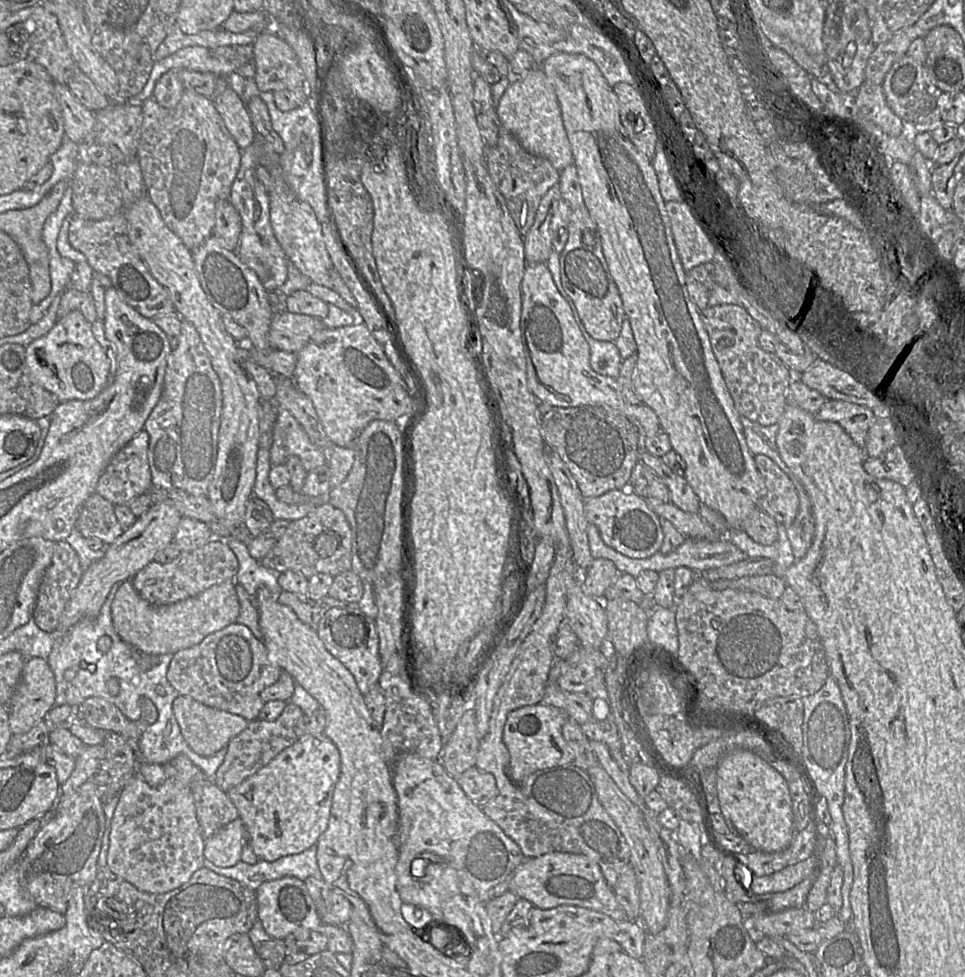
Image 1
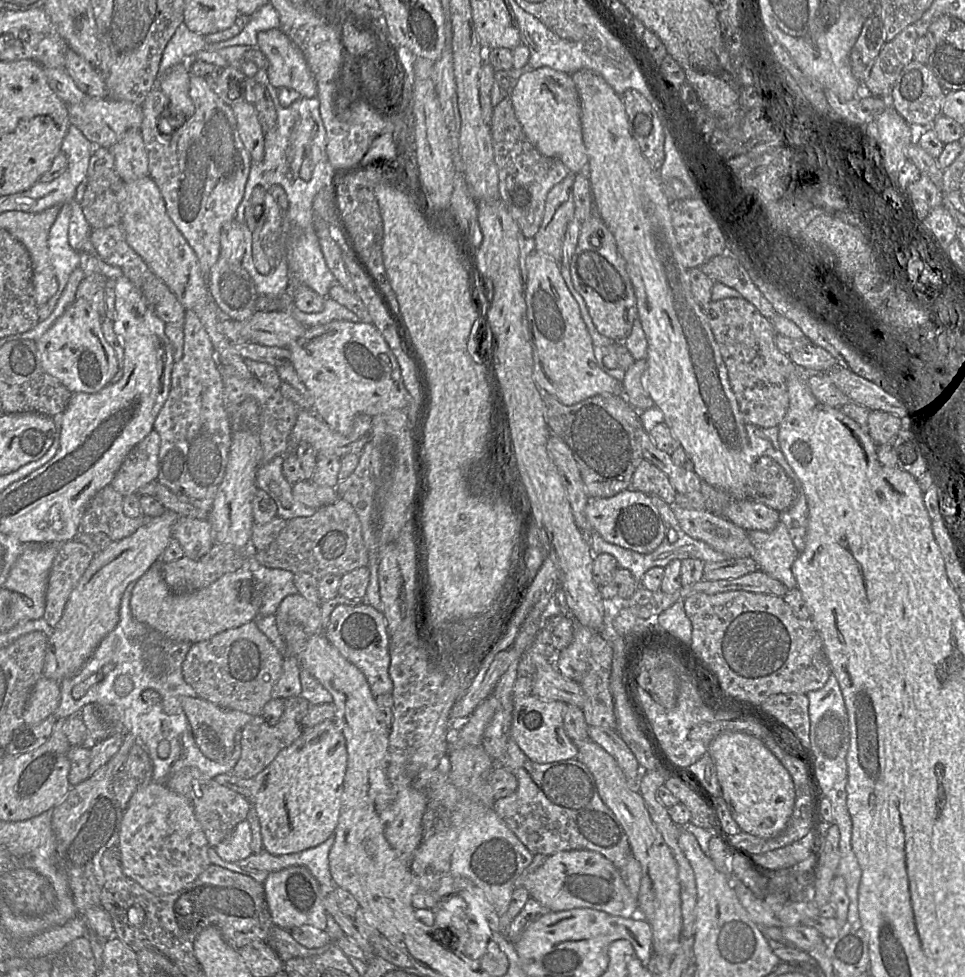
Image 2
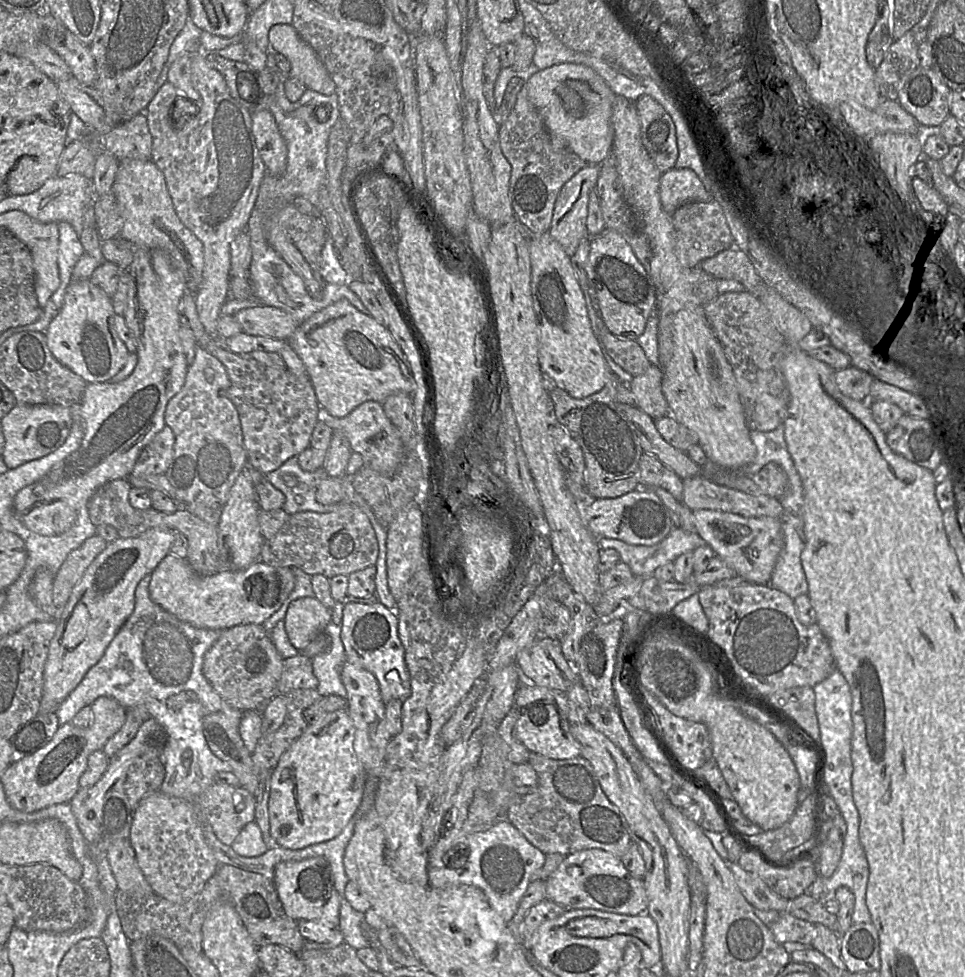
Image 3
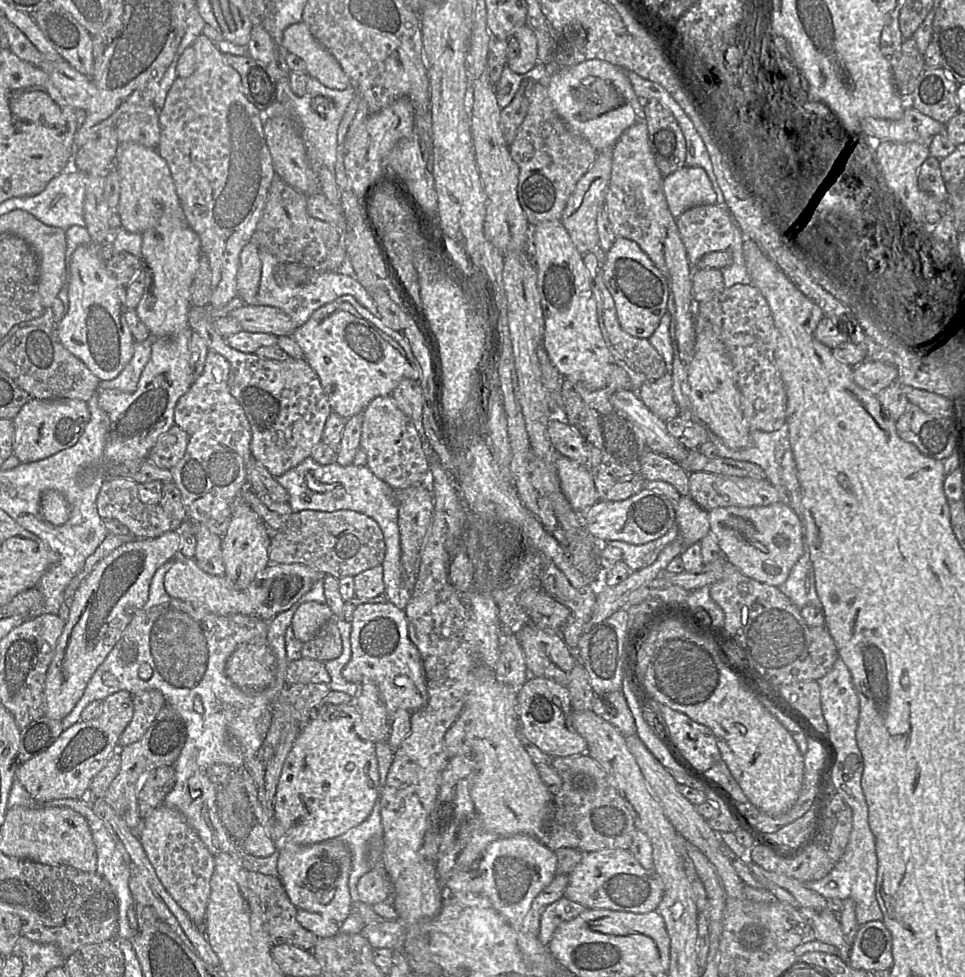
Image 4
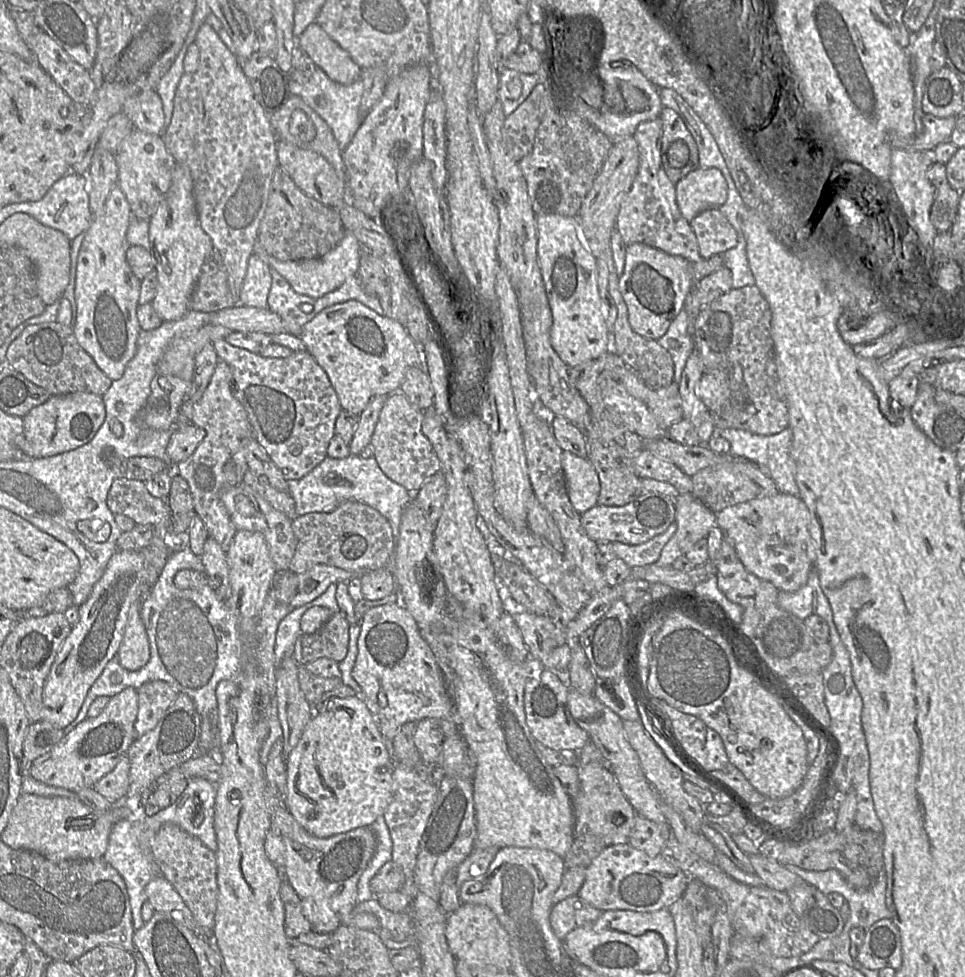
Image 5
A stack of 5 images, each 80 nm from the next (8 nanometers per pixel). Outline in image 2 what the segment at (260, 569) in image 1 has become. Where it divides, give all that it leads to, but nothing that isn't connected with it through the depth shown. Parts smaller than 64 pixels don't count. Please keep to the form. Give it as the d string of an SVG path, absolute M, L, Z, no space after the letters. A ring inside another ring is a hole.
M254 555L245 557L244 564L252 571L256 580L265 584L260 616L276 616L281 601L288 595L298 594L293 572L284 569L271 572L267 569L273 568L260 565Z

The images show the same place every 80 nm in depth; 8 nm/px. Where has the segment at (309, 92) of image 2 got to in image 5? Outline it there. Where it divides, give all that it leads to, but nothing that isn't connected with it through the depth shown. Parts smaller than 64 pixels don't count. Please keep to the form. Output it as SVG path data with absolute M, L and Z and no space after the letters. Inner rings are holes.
M317 23L308 25L298 36L297 45L337 83L348 85L361 75L362 69L350 54Z

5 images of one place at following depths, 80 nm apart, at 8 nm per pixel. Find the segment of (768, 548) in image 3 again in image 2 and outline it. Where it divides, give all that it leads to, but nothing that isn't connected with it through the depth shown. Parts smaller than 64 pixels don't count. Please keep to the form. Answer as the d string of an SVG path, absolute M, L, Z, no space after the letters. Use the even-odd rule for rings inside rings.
M673 504L674 515L683 532L704 541L729 559L753 558L754 547L748 531L710 511L682 508Z

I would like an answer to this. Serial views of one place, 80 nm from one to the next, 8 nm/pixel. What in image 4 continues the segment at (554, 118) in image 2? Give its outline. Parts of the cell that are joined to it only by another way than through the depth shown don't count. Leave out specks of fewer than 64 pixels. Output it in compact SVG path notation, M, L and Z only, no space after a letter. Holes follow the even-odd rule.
M592 59L558 68L547 79L546 88L557 114L574 133L588 141L597 151L613 148L629 127L638 121L644 121L643 106L648 99L640 99L635 94L626 72L607 61Z

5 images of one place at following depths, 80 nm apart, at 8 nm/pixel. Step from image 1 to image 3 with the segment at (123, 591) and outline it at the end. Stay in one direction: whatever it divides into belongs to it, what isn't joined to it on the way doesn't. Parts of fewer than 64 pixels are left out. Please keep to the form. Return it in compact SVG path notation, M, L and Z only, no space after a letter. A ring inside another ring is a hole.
M168 554L151 573L149 594L153 602L181 621L187 622L196 628L226 630L250 623L263 624L265 620L281 608L294 586L295 575L290 567L274 567L257 561L242 570L201 575L192 568L187 558Z

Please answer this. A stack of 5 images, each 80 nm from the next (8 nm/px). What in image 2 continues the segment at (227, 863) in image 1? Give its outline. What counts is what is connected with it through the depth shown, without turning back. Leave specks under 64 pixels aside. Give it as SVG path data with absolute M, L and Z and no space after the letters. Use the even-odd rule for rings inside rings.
M245 820L237 824L230 835L215 846L215 851L223 860L236 862L253 854L251 840L251 825Z

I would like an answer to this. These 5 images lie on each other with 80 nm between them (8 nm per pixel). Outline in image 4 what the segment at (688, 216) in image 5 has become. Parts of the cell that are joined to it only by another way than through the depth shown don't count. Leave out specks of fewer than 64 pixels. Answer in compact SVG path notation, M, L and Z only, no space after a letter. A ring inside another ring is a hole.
M684 166L664 177L663 192L675 219L691 207L715 204L717 201L712 182L700 167Z

